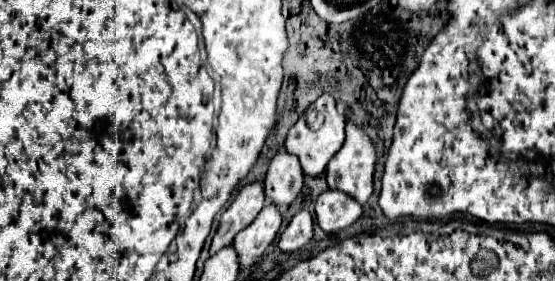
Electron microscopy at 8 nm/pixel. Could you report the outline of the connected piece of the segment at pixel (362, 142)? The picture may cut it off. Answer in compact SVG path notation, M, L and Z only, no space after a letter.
M346 124L346 142L328 162L328 188L342 190L358 204L366 204L372 196L372 176L376 166L376 150L368 134L354 124Z

